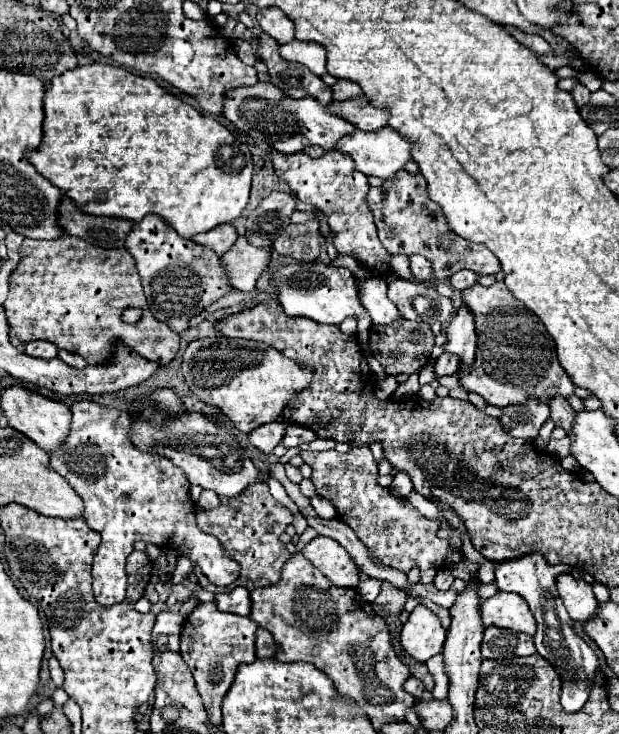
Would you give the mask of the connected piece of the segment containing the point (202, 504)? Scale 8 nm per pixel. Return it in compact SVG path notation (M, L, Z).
M202 490L198 502L196 502L196 508L202 508L202 510L210 510L210 508L216 508L220 504L218 500L218 494L210 492L210 490Z

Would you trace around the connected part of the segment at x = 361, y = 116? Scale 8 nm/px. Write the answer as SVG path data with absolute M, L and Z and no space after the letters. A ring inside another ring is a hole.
M358 96L358 98L350 98L344 102L332 102L328 106L330 114L338 114L338 118L346 118L346 122L354 124L360 130L378 130L382 126L386 126L390 114L388 110L380 110L374 108L366 98Z

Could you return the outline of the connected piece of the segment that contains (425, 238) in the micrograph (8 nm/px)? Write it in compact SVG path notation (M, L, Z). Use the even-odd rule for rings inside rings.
M400 170L394 178L384 180L382 186L368 192L368 208L374 216L378 238L390 254L422 254L432 264L432 276L446 280L454 272L466 268L476 274L498 274L498 258L482 244L472 244L454 234L440 212L440 206L428 198L426 182L422 174L410 174Z

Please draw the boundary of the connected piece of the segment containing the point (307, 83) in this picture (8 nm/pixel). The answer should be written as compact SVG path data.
M262 34L258 40L258 56L268 66L270 82L278 86L290 98L316 98L328 106L332 102L332 90L316 74L298 62L288 62L278 52L278 42Z

